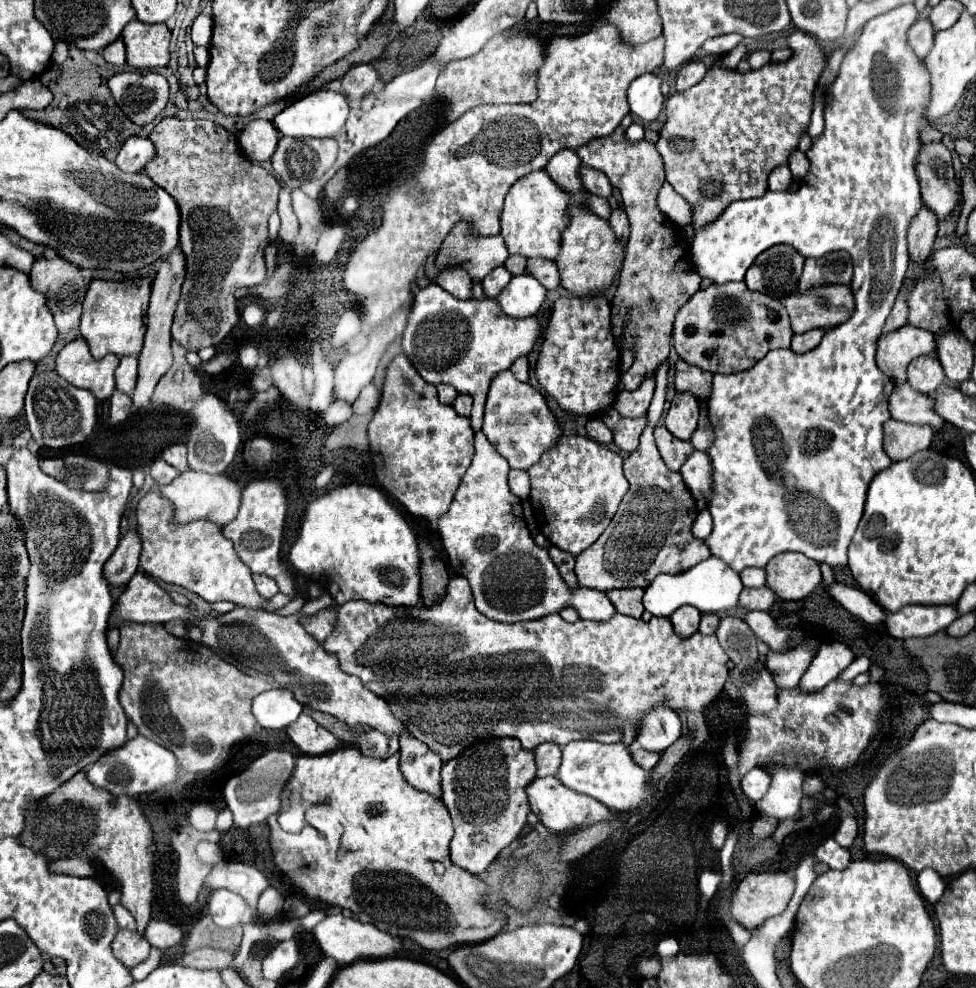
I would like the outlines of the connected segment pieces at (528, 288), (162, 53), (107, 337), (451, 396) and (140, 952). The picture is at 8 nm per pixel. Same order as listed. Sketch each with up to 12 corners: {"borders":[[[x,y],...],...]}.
{"borders":[[[534,276],[510,280],[496,300],[512,318],[536,316],[546,288]],[[132,20],[124,32],[126,64],[136,70],[166,66],[166,24]],[[92,280],[80,334],[94,358],[140,354],[150,282]],[[438,384],[442,404],[452,404],[458,392],[450,384]],[[120,928],[112,942],[114,956],[126,968],[148,958],[142,934]]]}

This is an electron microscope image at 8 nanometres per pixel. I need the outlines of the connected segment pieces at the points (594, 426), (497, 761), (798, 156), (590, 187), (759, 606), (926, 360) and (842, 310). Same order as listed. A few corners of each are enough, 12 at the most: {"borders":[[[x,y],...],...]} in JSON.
{"borders":[[[590,420],[588,436],[600,444],[612,442],[602,420]],[[514,738],[442,766],[450,858],[482,874],[522,832],[532,750]],[[804,152],[790,154],[788,168],[794,180],[802,180],[808,172],[808,158]],[[580,164],[584,188],[590,194],[608,196],[612,184],[604,172]],[[744,588],[740,606],[768,610],[776,594],[768,588]],[[918,356],[908,366],[908,384],[934,394],[944,378],[936,356]],[[816,286],[784,300],[794,334],[842,324],[850,286]]]}

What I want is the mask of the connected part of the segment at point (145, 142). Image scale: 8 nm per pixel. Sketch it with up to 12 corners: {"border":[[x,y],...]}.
{"border":[[130,136],[116,156],[124,172],[142,172],[154,156],[148,138]]}

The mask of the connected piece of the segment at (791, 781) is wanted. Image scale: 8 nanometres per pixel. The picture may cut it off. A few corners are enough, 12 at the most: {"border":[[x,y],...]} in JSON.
{"border":[[774,766],[757,811],[796,816],[804,796],[798,766]]}

